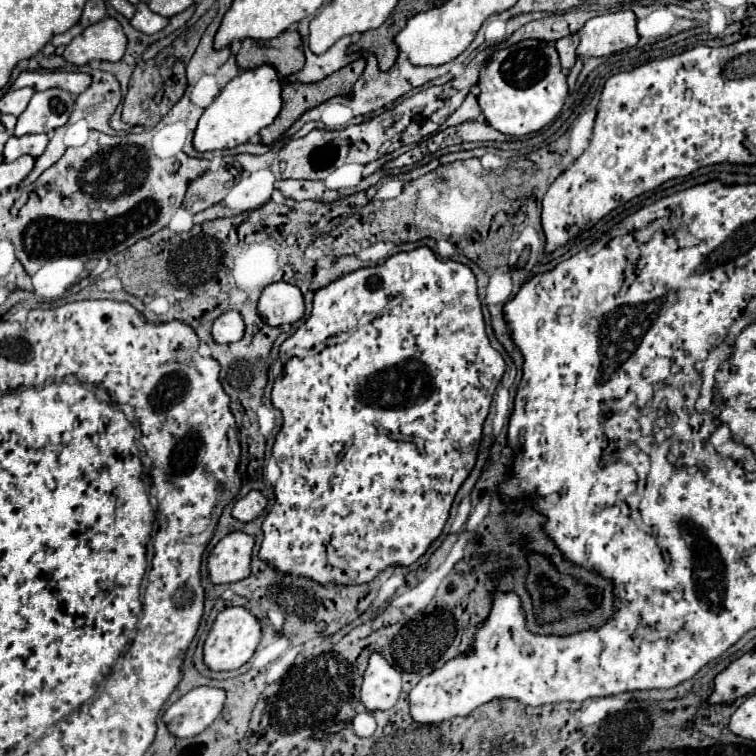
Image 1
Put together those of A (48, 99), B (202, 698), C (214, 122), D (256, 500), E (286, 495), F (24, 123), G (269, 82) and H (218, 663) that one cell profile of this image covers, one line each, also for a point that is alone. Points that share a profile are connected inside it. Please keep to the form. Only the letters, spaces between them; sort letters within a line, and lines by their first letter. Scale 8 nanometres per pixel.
A F
B
C G
D
E
H

